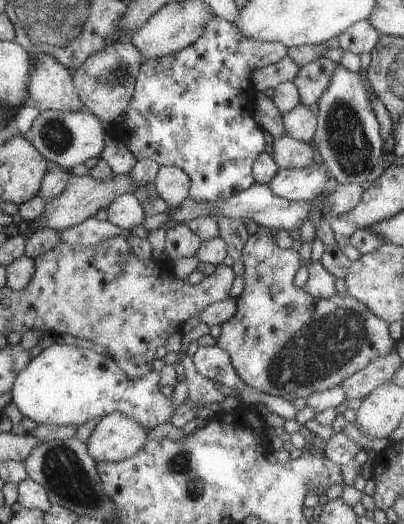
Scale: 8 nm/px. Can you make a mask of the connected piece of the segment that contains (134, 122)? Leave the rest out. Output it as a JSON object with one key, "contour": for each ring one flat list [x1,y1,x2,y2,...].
{"contour":[[217,16,211,17,208,23,204,25,204,31,201,32,199,39,195,40,191,45,180,49,179,52,156,58,147,58,141,62,141,65,138,67,137,77,134,81,132,98,128,101,127,107,124,109,122,121,119,125,122,131,118,134,118,139,121,139,127,146,127,149,129,149,136,160,147,158,157,163,158,166,175,166,184,170,191,178,191,184,188,189,189,198,193,198,195,201,206,202,227,200,229,196,243,191,243,189,247,189,251,184,255,183,255,179,252,176,252,165,256,157,263,152,263,145,265,145,266,131,261,127,261,124,256,118,253,117,257,89,253,87,251,72,261,69,266,65,277,63,287,53,287,47,280,43,255,42,251,38,244,38,241,35,241,31,233,24]]}

